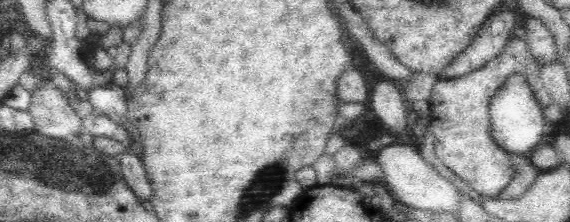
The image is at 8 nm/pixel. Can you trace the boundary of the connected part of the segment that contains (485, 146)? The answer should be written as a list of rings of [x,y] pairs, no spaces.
[[[511,38],[505,44],[503,52],[495,60],[487,62],[483,68],[479,68],[471,74],[463,74],[461,78],[437,80],[437,84],[433,86],[433,94],[429,98],[431,132],[435,136],[433,150],[439,156],[439,160],[453,174],[463,178],[463,182],[471,190],[481,194],[483,198],[489,196],[493,200],[499,200],[499,194],[509,186],[509,182],[513,180],[513,172],[515,172],[511,168],[511,160],[509,160],[507,152],[497,148],[497,144],[489,136],[487,108],[489,108],[491,96],[511,74],[515,74],[515,72],[525,74],[529,60],[531,60],[531,56],[527,52],[525,40]]]

